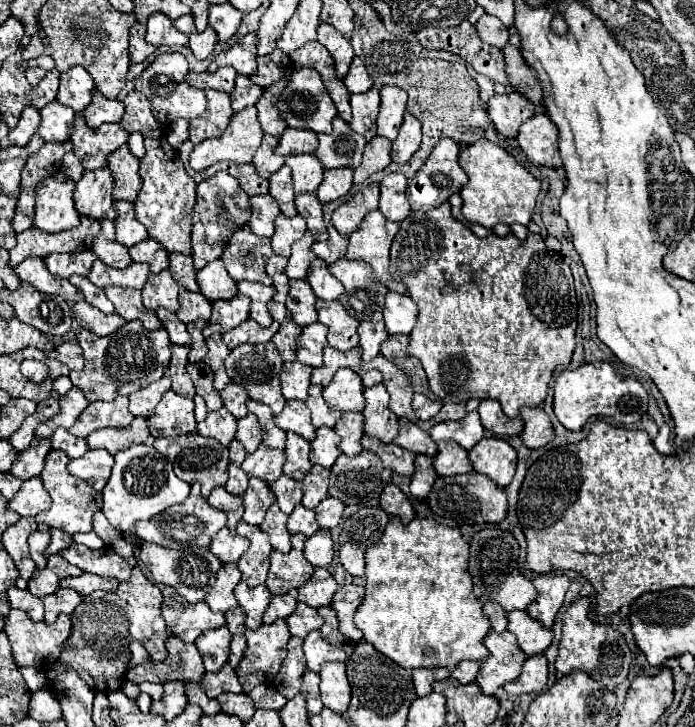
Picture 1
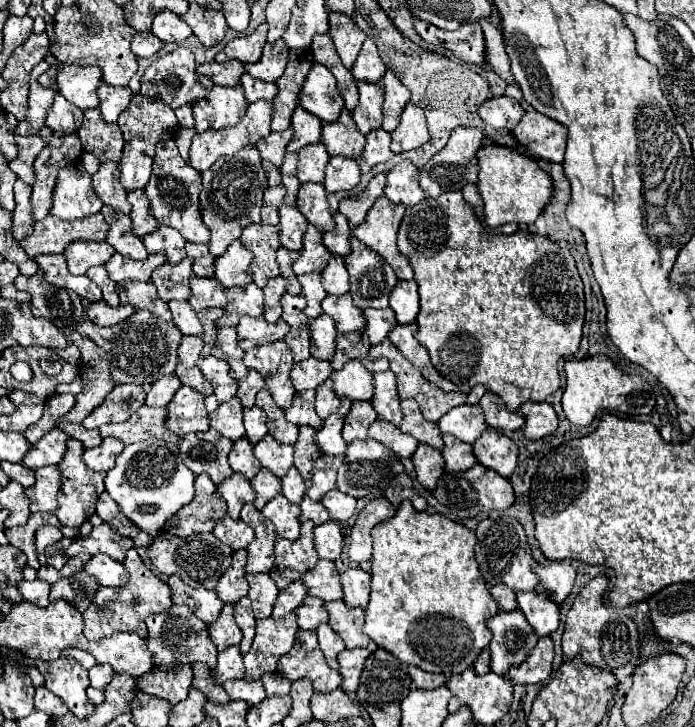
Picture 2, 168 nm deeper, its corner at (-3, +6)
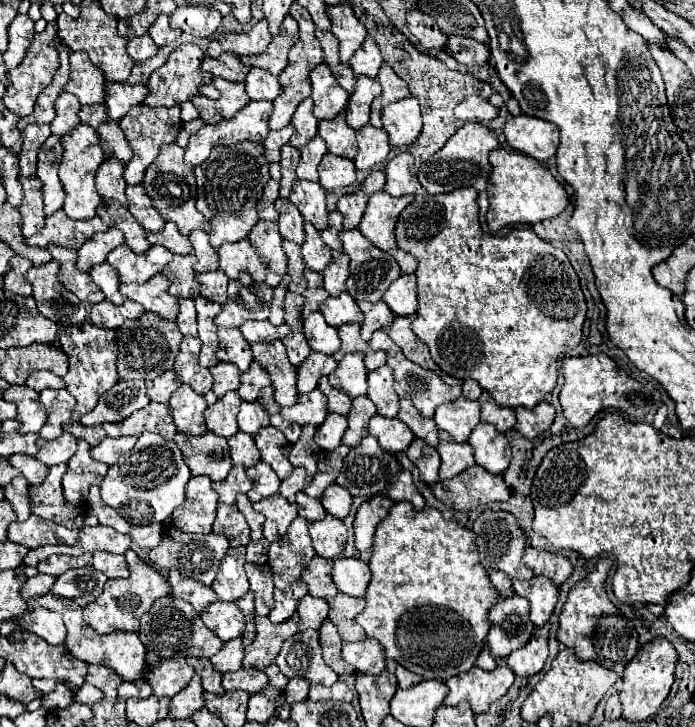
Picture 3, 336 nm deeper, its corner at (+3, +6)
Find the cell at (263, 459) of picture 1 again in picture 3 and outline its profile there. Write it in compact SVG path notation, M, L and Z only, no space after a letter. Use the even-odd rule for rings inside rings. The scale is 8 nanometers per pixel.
M269 425L255 435L255 443L261 451L261 461L271 465L281 479L287 479L293 471L293 465L287 459L291 451L291 443L285 439L285 435Z

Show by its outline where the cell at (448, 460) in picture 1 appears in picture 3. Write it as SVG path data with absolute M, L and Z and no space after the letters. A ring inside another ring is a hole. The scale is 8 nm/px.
M439 431L437 451L441 455L441 469L439 469L439 479L441 481L451 479L457 473L465 471L467 467L475 465L471 445L469 443L457 443L445 431Z

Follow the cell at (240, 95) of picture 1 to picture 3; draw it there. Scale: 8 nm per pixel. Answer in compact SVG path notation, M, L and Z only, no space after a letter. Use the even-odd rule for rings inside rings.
M251 67L249 75L245 79L245 85L247 85L247 93L249 93L251 101L261 101L261 99L275 101L275 97L279 97L279 93L281 93L279 79L259 67Z

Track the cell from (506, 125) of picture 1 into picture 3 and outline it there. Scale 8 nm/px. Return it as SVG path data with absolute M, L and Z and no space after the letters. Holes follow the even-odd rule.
M471 95L455 107L455 117L465 123L473 121L473 119L479 123L487 123L487 121L495 119L497 115L499 115L499 109L493 107L487 99L481 99L479 95Z

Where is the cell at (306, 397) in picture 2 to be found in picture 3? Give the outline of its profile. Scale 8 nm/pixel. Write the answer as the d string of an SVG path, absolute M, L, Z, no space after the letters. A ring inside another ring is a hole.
M321 389L299 395L293 407L281 409L281 415L283 419L295 421L299 425L305 425L305 423L321 425L321 421L327 417L327 397L321 393Z

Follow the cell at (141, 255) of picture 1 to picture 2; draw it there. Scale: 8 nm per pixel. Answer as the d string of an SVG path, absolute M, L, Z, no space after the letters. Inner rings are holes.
M159 227L157 231L145 235L141 241L149 253L159 253L159 251L165 253L169 265L173 265L185 257L185 239L181 237L181 233L177 229Z

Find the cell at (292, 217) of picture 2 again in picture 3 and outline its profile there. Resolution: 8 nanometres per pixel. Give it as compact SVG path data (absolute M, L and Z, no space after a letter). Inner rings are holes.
M277 199L275 207L279 211L279 231L283 239L289 239L297 245L303 245L305 241L305 231L303 231L303 215L299 209L289 201L289 199Z

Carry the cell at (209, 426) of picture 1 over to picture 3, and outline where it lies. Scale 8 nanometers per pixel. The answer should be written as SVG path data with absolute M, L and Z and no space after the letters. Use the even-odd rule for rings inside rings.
M231 391L225 397L221 397L215 405L211 405L205 411L207 429L225 439L233 437L239 431L239 427L237 427L239 405L241 405L241 399L239 399L237 391Z

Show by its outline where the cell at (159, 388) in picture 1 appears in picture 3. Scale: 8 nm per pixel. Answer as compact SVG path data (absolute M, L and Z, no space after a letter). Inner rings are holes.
M167 371L163 375L159 375L157 379L153 379L151 389L147 391L147 395L151 397L151 401L159 401L159 403L167 403L173 395L173 391L177 391L177 387L181 385L179 377L173 371Z

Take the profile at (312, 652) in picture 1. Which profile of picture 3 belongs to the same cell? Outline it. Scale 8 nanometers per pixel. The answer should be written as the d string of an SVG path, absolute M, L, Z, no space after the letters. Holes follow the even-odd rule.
M325 621L319 629L321 633L321 647L323 647L323 659L325 663L339 675L339 677L349 677L355 673L355 669L351 669L351 665L347 665L343 659L341 659L341 637L335 629L335 625L331 621Z

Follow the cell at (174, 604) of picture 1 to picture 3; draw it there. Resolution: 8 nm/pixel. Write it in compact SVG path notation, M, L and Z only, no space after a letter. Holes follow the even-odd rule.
M169 569L169 583L173 595L183 601L189 601L197 613L203 613L207 605L217 599L211 587L203 585L201 581L191 581L189 577L181 577L177 569Z

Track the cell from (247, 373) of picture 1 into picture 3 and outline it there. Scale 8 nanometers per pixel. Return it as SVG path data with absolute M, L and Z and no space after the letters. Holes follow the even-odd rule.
M271 341L271 343L253 343L251 345L255 361L259 361L267 373L271 375L273 387L275 387L275 401L285 407L285 405L295 405L297 401L297 369L289 363L285 345L281 341Z

